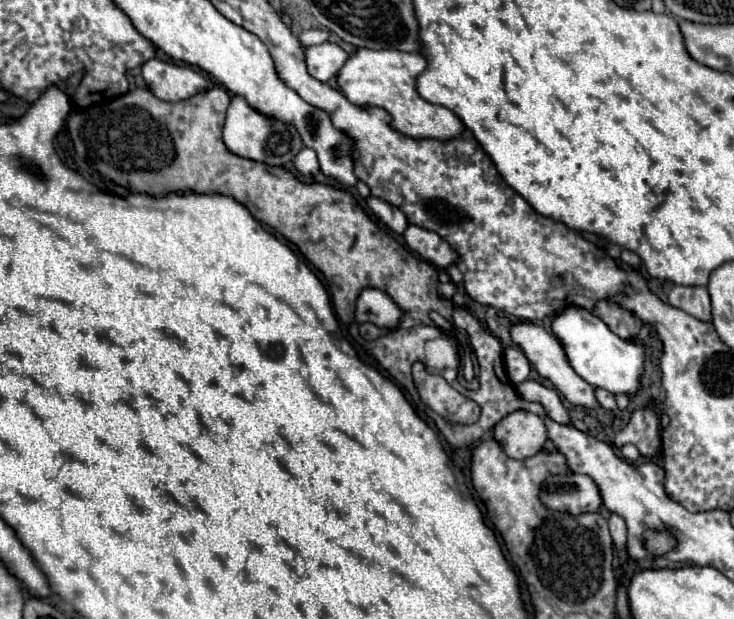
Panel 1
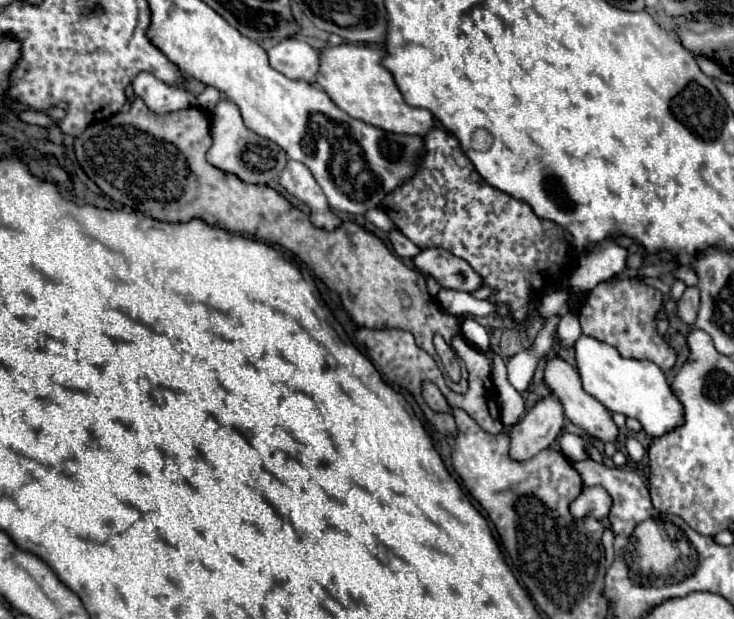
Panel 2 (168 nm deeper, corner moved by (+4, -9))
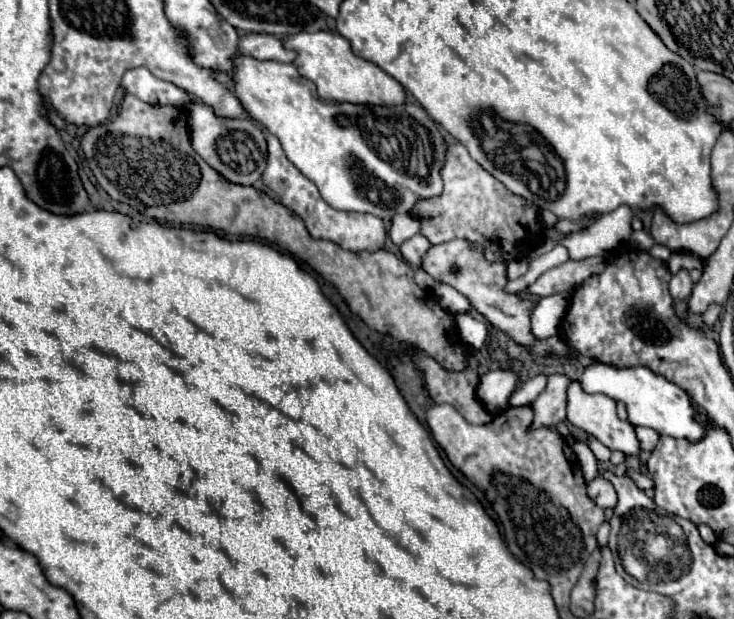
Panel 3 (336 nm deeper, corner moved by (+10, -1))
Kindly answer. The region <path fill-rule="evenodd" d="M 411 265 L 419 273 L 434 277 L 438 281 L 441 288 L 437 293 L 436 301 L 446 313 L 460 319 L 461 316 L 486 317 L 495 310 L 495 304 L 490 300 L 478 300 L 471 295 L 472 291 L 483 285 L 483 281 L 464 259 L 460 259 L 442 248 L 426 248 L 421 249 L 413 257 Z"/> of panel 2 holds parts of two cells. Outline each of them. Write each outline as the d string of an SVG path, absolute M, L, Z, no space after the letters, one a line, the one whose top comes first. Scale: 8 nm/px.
M442 248L421 249L411 265L419 273L434 277L441 288L471 293L483 285L482 278L464 259Z
M440 288L436 301L443 311L457 318L461 316L486 317L495 310L495 304L490 300L475 299L471 293Z

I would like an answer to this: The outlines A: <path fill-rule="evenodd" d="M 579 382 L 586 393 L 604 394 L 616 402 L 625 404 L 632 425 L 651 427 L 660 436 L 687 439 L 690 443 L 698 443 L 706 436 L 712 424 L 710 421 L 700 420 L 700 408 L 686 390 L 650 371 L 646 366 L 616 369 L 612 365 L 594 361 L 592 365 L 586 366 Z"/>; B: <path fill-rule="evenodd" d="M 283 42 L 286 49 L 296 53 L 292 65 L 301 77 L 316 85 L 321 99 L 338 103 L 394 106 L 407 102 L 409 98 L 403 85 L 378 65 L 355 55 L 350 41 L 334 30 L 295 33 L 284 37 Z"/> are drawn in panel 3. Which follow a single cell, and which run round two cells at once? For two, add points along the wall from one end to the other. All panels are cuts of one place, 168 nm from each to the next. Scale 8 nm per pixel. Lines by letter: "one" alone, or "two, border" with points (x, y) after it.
A: one
B: one

